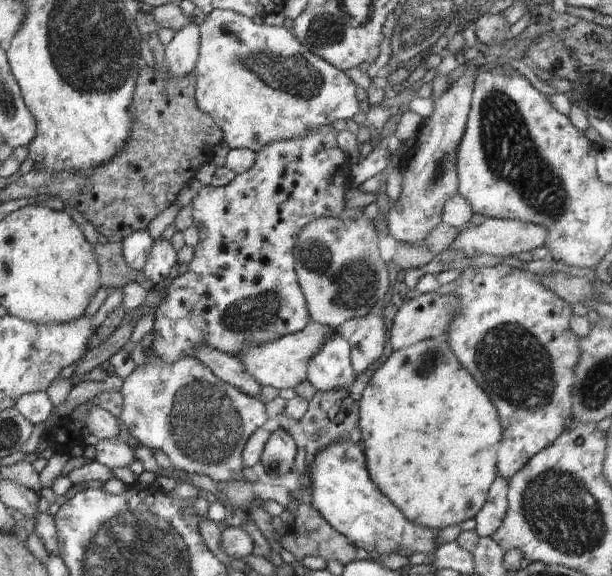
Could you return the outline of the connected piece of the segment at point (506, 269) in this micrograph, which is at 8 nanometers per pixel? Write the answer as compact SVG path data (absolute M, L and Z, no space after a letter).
M469 266L468 268L464 268L460 276L456 278L460 282L460 285L454 290L454 294L460 298L460 314L456 314L456 318L450 322L450 328L448 328L445 337L450 350L454 352L454 356L456 356L458 362L474 378L474 382L478 386L482 386L482 390L486 392L486 396L490 398L490 402L492 402L492 406L494 406L494 410L498 414L498 420L500 426L502 426L502 440L500 440L500 448L498 448L496 456L497 476L502 476L506 481L510 480L534 454L544 451L550 446L550 443L554 443L562 435L565 428L573 421L572 386L576 382L574 366L577 366L580 358L578 336L575 336L574 332L570 329L570 318L572 318L573 312L571 305L566 300L562 300L558 294L554 294L552 290L546 290L540 284L540 277L538 274L524 272L511 266Z

